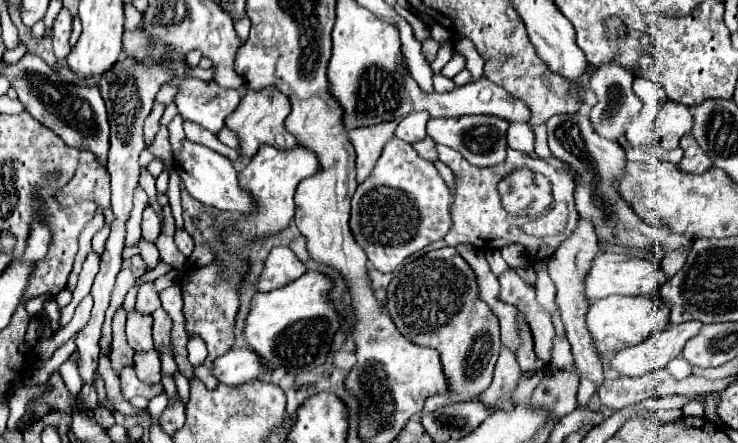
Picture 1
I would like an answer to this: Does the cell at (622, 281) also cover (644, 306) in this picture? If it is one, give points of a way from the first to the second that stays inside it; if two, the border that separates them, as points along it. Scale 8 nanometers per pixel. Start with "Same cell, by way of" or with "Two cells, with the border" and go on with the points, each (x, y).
Two cells, with the border (591, 304), (595, 303), (596, 301), (605, 299), (606, 297), (614, 295), (649, 297), (650, 295), (658, 294)

